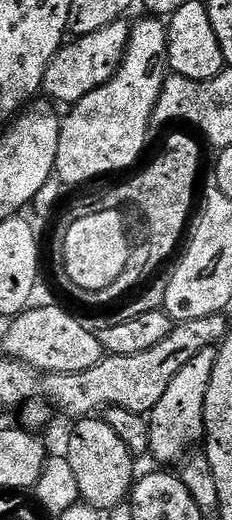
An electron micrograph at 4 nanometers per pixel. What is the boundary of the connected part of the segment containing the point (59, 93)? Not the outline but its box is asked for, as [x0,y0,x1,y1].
[43,19,130,106]

